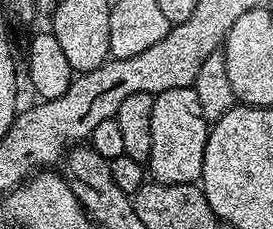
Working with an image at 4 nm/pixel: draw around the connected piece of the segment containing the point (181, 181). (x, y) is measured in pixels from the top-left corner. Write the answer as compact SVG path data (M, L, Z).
M175 87L175 91L163 91L153 98L151 111L151 155L147 162L148 172L154 182L162 185L191 185L201 180L203 151L209 138L211 125L199 107L199 95L191 87Z

